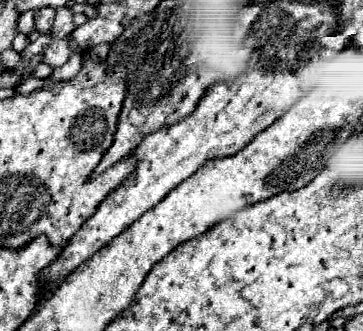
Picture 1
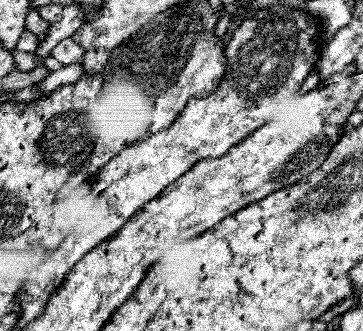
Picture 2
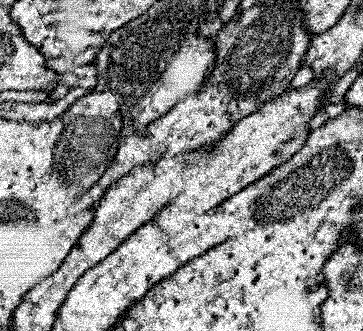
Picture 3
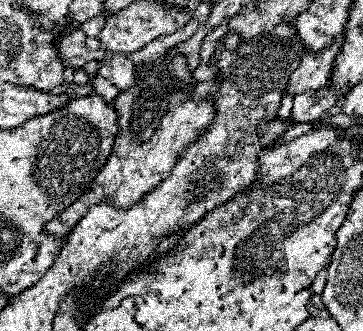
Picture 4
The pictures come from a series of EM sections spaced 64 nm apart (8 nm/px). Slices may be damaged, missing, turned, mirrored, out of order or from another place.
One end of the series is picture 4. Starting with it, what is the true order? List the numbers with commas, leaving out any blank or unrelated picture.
4, 3, 2, 1

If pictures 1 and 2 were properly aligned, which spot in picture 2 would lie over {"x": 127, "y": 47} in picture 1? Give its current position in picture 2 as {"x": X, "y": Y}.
{"x": 129, "y": 49}

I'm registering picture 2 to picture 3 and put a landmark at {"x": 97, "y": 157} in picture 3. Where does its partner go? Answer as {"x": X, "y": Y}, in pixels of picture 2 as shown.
{"x": 77, "y": 149}

